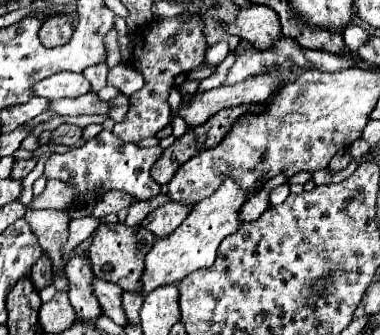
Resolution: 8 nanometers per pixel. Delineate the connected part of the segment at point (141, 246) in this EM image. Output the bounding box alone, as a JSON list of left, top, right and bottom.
[88,222,155,292]

